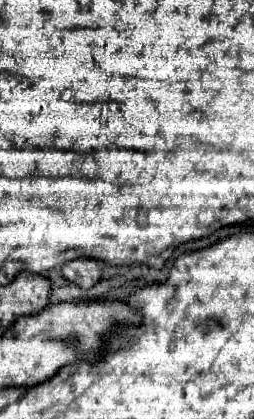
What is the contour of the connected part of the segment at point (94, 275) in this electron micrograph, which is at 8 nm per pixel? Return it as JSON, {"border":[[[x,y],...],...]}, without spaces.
{"border":[[[78,258],[78,260],[68,262],[68,264],[62,266],[62,276],[68,278],[70,282],[78,284],[80,288],[88,290],[102,280],[102,266],[104,264],[100,260]]]}

